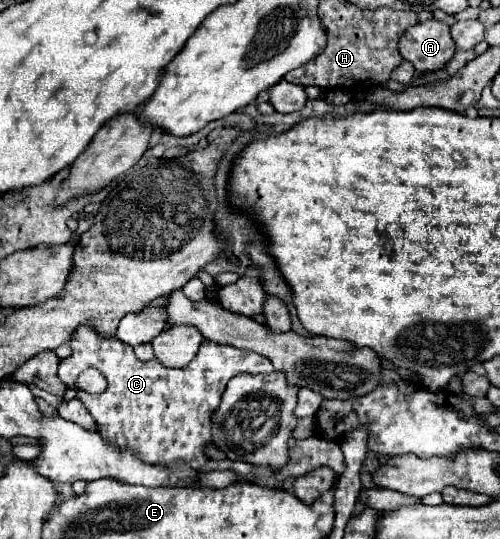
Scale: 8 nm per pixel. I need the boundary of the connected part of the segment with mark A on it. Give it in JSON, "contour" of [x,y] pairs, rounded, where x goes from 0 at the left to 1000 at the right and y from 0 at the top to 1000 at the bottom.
{"contour":[[[840,39],[800,69],[800,102],[820,113],[832,135],[868,135],[888,128],[908,106],[912,83],[900,69],[900,46],[888,39]]]}

